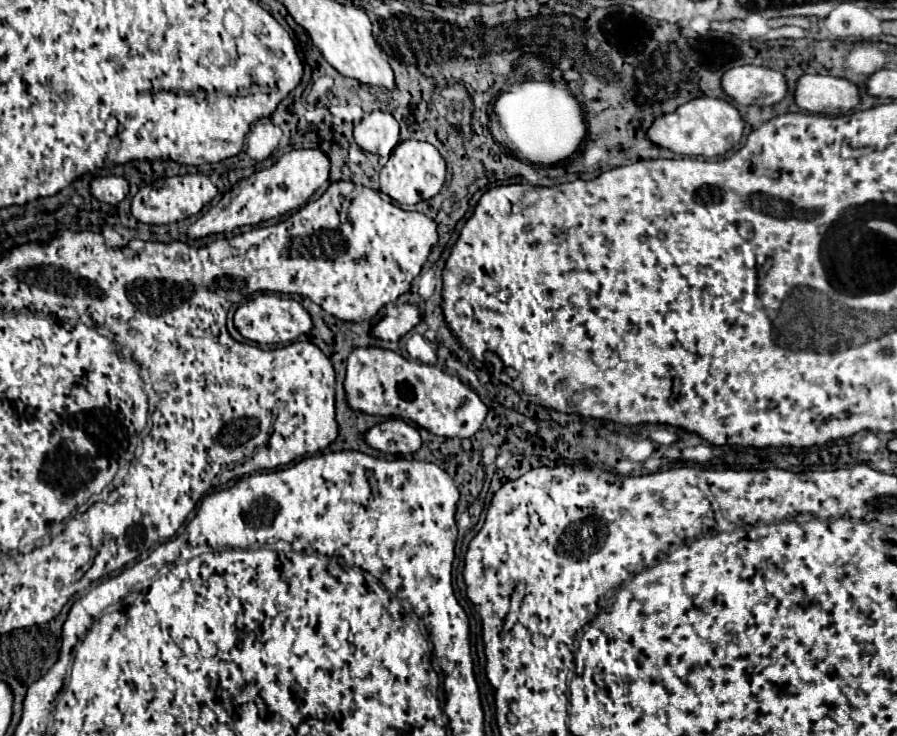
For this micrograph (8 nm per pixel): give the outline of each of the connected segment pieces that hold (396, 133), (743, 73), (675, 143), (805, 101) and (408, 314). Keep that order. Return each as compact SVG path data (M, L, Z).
M372 111L362 117L362 121L354 127L354 141L368 153L376 153L384 157L384 161L390 157L392 149L400 143L400 125L388 111Z
M742 65L724 73L722 89L738 105L776 105L786 97L788 83L780 71Z
M699 97L686 105L680 105L672 115L664 115L664 119L656 119L648 129L648 137L652 143L670 149L680 155L702 155L702 157L718 157L734 147L738 147L744 133L744 119L738 109L721 98Z
M802 75L796 83L794 99L808 113L842 115L860 103L860 87L848 79Z
M412 303L398 305L396 315L386 315L372 327L372 335L386 341L398 341L400 337L410 333L420 321L422 321L422 315L416 305Z

